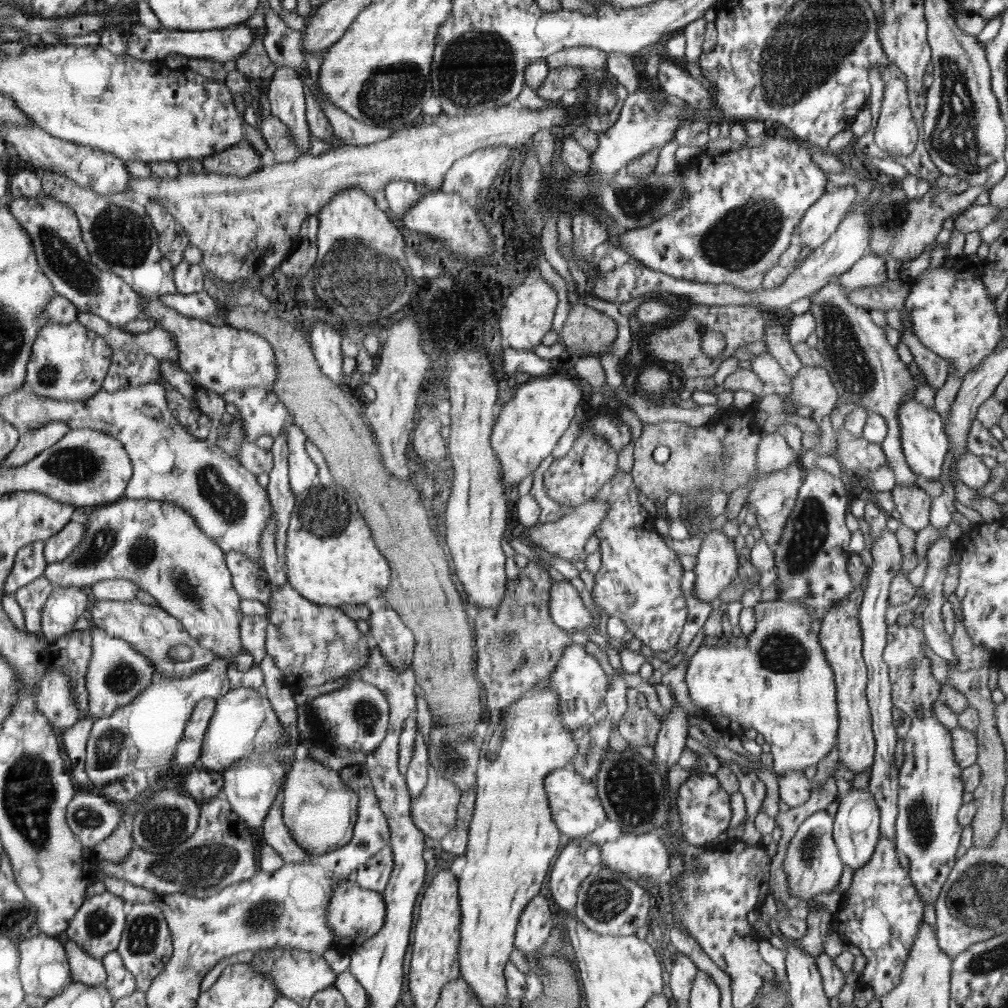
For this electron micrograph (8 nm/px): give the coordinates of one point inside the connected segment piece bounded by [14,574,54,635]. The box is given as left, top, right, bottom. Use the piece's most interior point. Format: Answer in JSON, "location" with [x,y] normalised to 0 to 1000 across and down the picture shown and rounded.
{"location":[31,592]}

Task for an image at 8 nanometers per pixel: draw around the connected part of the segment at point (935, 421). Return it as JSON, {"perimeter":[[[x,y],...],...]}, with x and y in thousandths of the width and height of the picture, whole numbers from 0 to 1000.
{"perimeter":[[[908,391],[901,392],[895,398],[895,404],[891,406],[891,419],[893,419],[895,446],[903,466],[917,474],[933,476],[941,439],[937,428],[936,415],[929,409],[929,405],[919,405],[909,399]]]}

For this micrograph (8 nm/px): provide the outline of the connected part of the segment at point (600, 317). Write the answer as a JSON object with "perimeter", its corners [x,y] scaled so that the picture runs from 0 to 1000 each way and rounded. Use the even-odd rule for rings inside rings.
{"perimeter":[[[580,302],[569,303],[563,313],[556,336],[563,347],[594,351],[611,335],[611,319],[601,311]]]}

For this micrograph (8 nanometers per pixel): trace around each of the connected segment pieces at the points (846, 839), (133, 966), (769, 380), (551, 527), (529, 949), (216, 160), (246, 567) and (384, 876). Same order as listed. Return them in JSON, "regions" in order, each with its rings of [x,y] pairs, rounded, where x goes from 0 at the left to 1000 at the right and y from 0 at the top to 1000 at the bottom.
{"regions":[[[[844,781],[841,788],[832,794],[831,804],[826,812],[826,830],[832,844],[833,852],[838,859],[847,865],[861,857],[865,847],[869,845],[869,836],[874,828],[872,824],[872,802],[867,789],[857,783]]],[[[156,895],[133,896],[127,903],[126,921],[121,925],[116,943],[123,958],[136,972],[135,983],[146,984],[155,967],[161,966],[173,946],[173,928],[166,917],[165,907]]],[[[762,345],[759,350],[749,352],[745,355],[746,369],[756,378],[760,387],[782,394],[786,389],[784,376],[775,365],[775,361],[766,353]]],[[[587,495],[574,503],[571,506],[565,508],[562,512],[559,512],[553,518],[548,518],[544,520],[532,520],[528,523],[516,522],[516,531],[524,531],[526,536],[536,544],[542,546],[547,551],[554,551],[556,554],[564,555],[571,554],[575,548],[579,547],[579,540],[589,527],[593,525],[595,517],[599,517],[601,509],[603,509],[604,500],[601,497],[596,497],[595,495]]],[[[532,889],[519,904],[519,911],[516,912],[511,927],[510,940],[526,947],[532,941],[538,940],[544,929],[547,929],[550,913],[546,905],[546,895],[540,889]]],[[[239,140],[217,153],[200,159],[204,170],[214,174],[227,174],[242,177],[254,172],[260,164],[260,156],[248,142]]],[[[230,547],[224,550],[224,559],[229,566],[234,587],[243,594],[261,597],[267,607],[271,583],[260,557]]],[[[385,837],[380,844],[369,849],[365,856],[355,861],[350,868],[351,875],[359,882],[379,887],[389,868],[390,857],[390,845]]]]}

